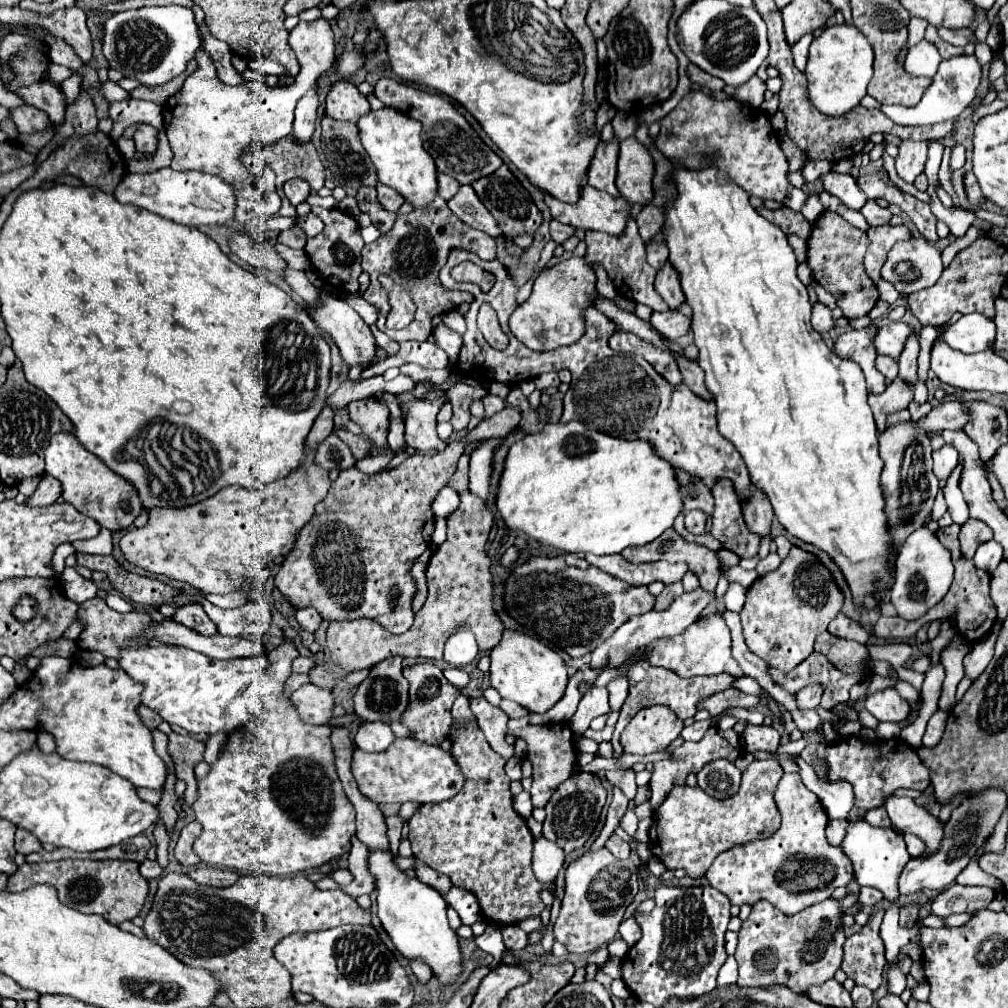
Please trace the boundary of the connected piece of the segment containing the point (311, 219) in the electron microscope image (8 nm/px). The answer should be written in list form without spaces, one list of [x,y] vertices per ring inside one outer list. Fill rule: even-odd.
[[[309,213],[307,217],[303,217],[303,219],[299,219],[299,223],[301,223],[301,227],[303,227],[303,231],[307,233],[307,237],[315,237],[315,235],[319,235],[321,231],[323,231],[323,221],[317,217],[317,215],[313,215],[313,213]]]

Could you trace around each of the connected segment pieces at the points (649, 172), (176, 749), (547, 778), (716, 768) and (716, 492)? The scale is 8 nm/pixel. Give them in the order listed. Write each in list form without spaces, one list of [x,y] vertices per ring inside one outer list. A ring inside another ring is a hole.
[[[629,137],[621,141],[619,169],[617,169],[617,189],[627,201],[647,205],[653,199],[651,179],[655,175],[655,163],[649,151],[635,139]]]
[[[169,733],[167,751],[175,763],[177,777],[187,783],[187,791],[185,791],[187,805],[193,805],[193,801],[197,797],[197,781],[193,775],[193,769],[203,759],[203,749],[205,749],[205,745],[189,735]]]
[[[521,717],[521,719],[511,719],[509,721],[507,733],[519,735],[521,739],[527,741],[527,747],[529,747],[527,759],[533,763],[533,789],[529,791],[531,801],[533,801],[533,807],[545,807],[547,801],[551,799],[551,795],[555,793],[555,789],[571,777],[571,767],[577,759],[575,737],[573,737],[571,727],[567,723],[531,725],[527,717]]]
[[[715,759],[697,773],[699,787],[715,799],[727,799],[735,795],[739,791],[739,781],[741,771],[727,759]]]
[[[719,481],[713,489],[713,497],[715,511],[711,515],[711,535],[723,549],[733,551],[741,559],[755,557],[759,551],[759,537],[747,529],[739,499],[731,493],[731,481]]]

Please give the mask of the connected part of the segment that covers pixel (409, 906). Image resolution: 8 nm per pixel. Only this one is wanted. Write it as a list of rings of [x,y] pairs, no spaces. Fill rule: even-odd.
[[[369,851],[369,869],[371,869],[371,873],[377,877],[377,883],[375,883],[375,885],[377,885],[377,891],[379,891],[379,895],[377,895],[379,913],[377,913],[377,915],[379,915],[379,919],[381,919],[383,929],[387,931],[389,939],[393,941],[395,949],[397,949],[407,961],[415,961],[415,959],[423,961],[423,963],[431,969],[431,975],[439,981],[439,985],[453,985],[453,983],[459,979],[461,971],[463,971],[463,967],[461,967],[463,955],[461,955],[461,947],[459,947],[459,937],[457,937],[457,933],[451,929],[451,925],[449,925],[449,921],[447,921],[447,913],[445,913],[447,903],[443,901],[443,897],[439,895],[439,891],[435,891],[435,889],[431,889],[429,885],[423,885],[423,883],[419,883],[417,879],[407,877],[403,871],[399,871],[399,869],[393,865],[393,853],[371,853],[371,851]]]

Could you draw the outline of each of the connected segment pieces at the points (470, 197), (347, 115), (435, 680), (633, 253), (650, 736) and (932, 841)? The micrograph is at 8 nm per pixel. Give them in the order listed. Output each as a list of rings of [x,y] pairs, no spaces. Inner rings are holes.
[[[463,185],[461,191],[447,205],[463,223],[467,223],[479,231],[485,231],[491,237],[503,237],[503,231],[499,229],[497,221],[487,211],[487,207],[479,201],[479,197],[471,185]]]
[[[347,81],[335,83],[333,89],[327,93],[325,113],[331,119],[357,123],[357,119],[361,119],[369,111],[371,111],[369,101],[357,91],[355,85],[351,85]]]
[[[431,663],[405,667],[403,675],[409,681],[409,707],[403,713],[401,723],[411,731],[409,733],[411,739],[417,739],[417,741],[429,743],[429,745],[439,745],[441,741],[447,739],[451,721],[453,721],[451,719],[451,705],[453,705],[455,697],[459,695],[459,689],[453,687],[443,677],[443,673],[437,665],[431,665]]]
[[[631,219],[631,225],[627,225],[627,233],[623,237],[607,237],[603,233],[587,233],[585,243],[587,243],[587,257],[585,257],[587,265],[591,265],[593,261],[603,263],[609,277],[615,283],[615,289],[621,295],[633,299],[635,303],[645,303],[655,311],[669,311],[669,305],[661,299],[661,295],[653,287],[657,271],[645,259],[645,243],[643,243],[633,219]]]
[[[667,707],[641,709],[621,733],[621,745],[625,753],[649,755],[665,751],[681,733],[683,721],[679,721]]]
[[[889,797],[885,809],[895,829],[899,829],[901,833],[913,833],[921,837],[927,845],[925,855],[935,853],[939,841],[943,839],[943,827],[945,827],[943,823],[939,823],[923,807],[915,805],[915,801],[909,797]]]

